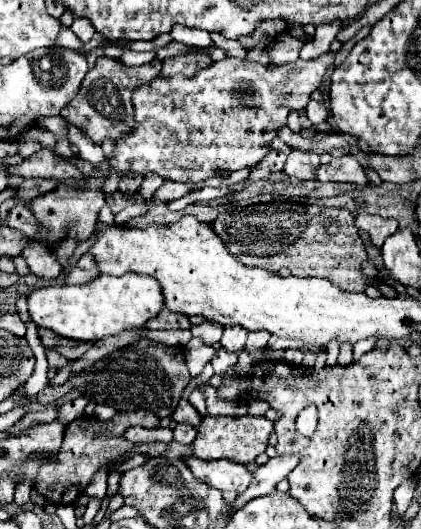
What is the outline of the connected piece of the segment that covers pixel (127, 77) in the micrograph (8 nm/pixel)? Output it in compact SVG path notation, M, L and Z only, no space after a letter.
M99 57L95 67L89 69L87 77L81 83L79 93L71 101L69 107L61 109L63 117L69 117L69 121L77 127L81 127L93 143L101 145L107 137L117 139L119 133L131 129L133 121L133 105L131 105L131 89L135 85L143 85L151 81L151 77L157 77L161 73L161 61L153 59L151 63L139 65L139 67L127 67L119 59L109 59L109 57Z

